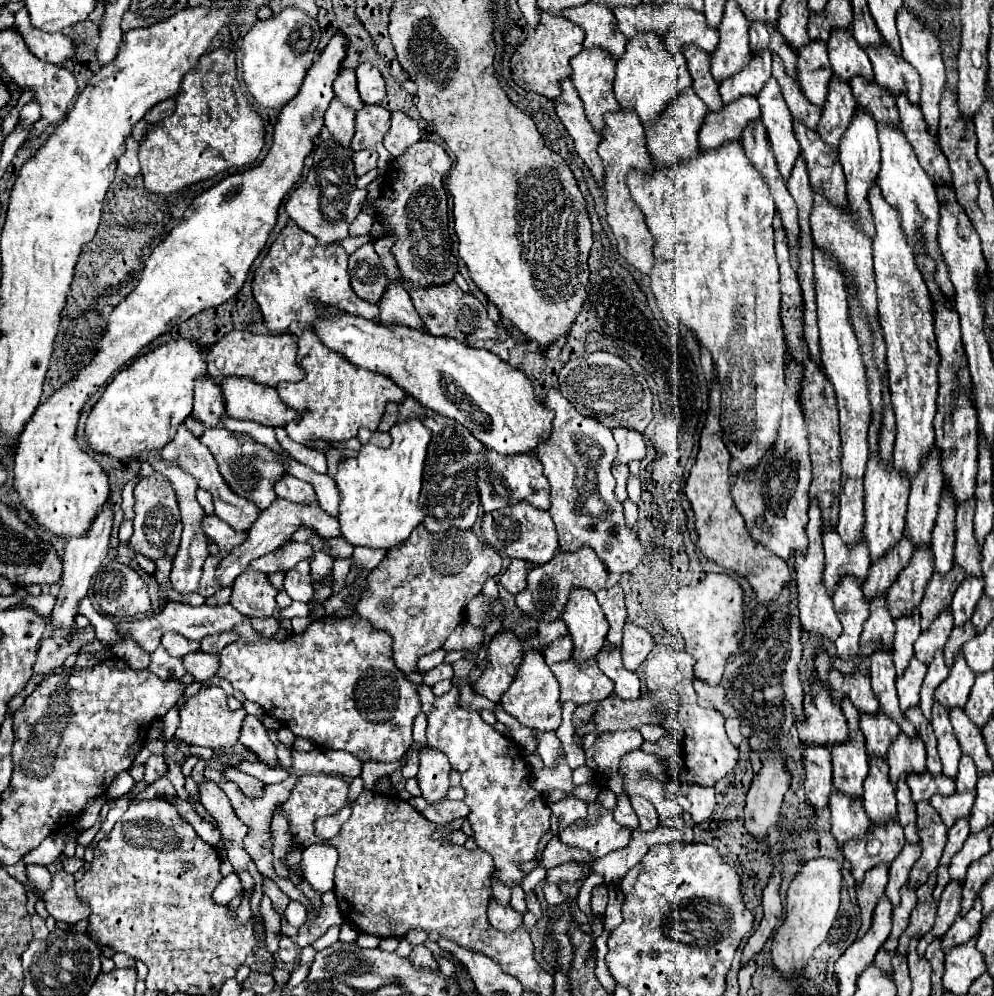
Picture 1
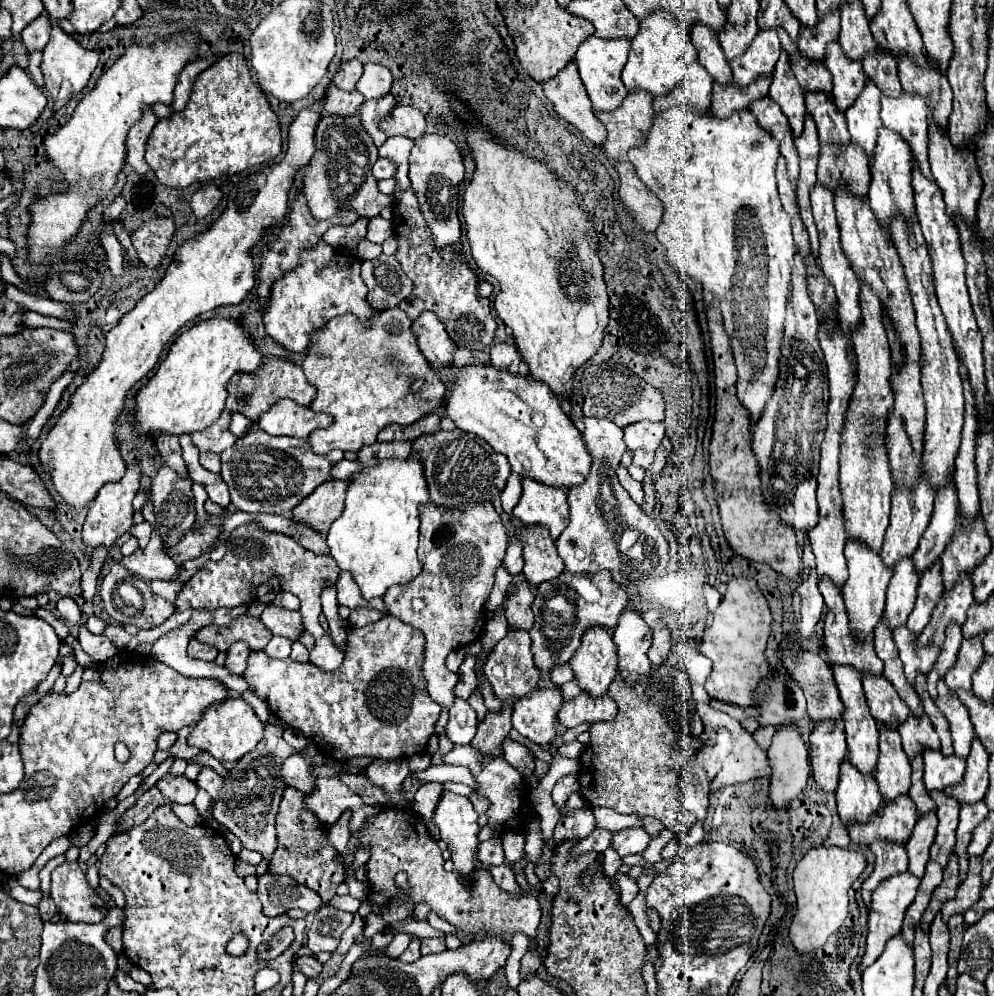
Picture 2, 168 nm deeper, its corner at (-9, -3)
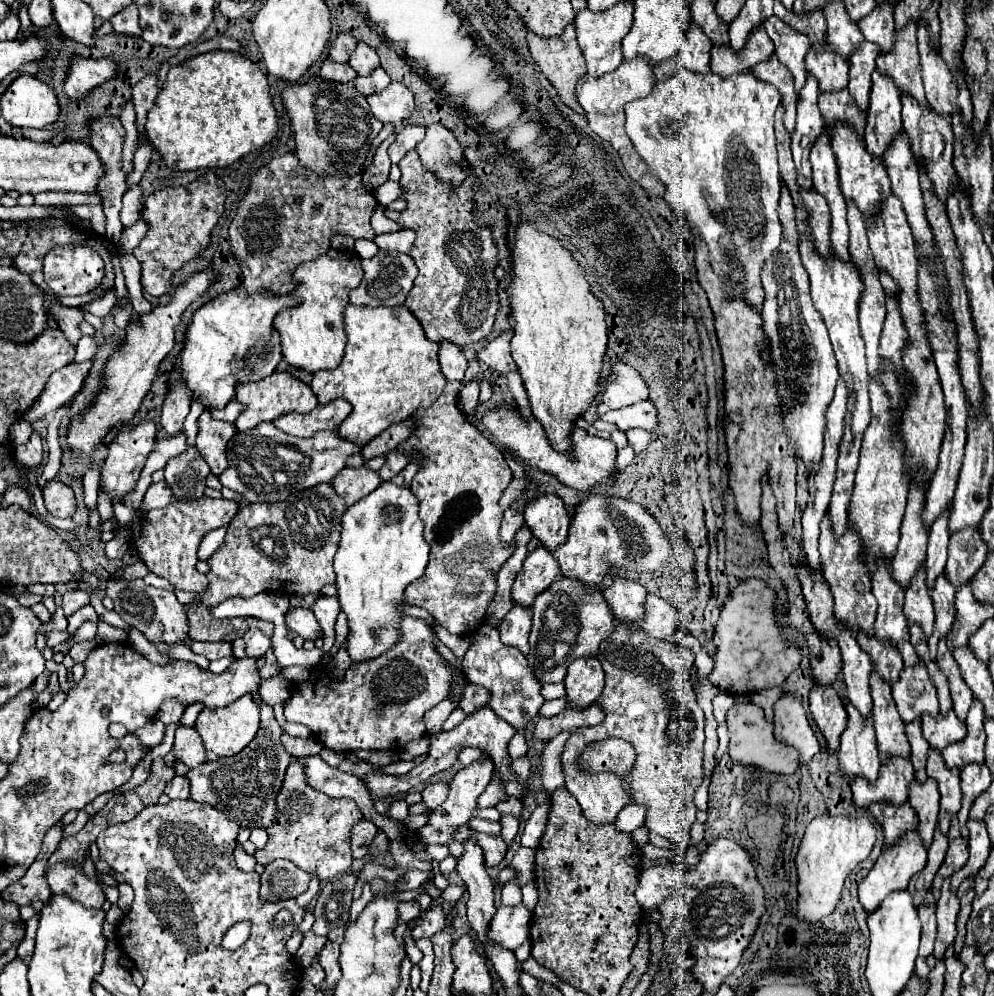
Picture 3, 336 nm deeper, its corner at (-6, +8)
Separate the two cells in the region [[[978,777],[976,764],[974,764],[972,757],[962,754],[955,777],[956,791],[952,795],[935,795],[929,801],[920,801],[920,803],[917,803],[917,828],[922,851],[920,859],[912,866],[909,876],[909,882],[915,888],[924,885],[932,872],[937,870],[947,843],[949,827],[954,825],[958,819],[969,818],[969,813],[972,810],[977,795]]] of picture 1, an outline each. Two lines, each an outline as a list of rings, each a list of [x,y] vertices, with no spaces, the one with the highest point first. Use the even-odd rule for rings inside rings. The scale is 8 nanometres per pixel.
[[[962,754],[955,777],[956,791],[952,795],[935,795],[929,803],[940,814],[946,827],[961,818],[969,818],[977,795],[978,772],[972,757]]]
[[[929,801],[917,803],[917,828],[922,851],[909,876],[909,882],[915,888],[924,885],[932,872],[937,870],[947,843],[949,829]]]

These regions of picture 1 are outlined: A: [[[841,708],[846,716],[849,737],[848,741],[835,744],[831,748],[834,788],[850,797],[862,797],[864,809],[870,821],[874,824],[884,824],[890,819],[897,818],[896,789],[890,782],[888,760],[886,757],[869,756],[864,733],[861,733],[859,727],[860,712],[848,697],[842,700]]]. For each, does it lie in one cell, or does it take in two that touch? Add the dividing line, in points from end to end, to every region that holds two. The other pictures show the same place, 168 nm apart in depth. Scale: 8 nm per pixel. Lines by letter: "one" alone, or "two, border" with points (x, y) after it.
A: two, border (869, 756), (868, 772), (862, 784), (861, 796)

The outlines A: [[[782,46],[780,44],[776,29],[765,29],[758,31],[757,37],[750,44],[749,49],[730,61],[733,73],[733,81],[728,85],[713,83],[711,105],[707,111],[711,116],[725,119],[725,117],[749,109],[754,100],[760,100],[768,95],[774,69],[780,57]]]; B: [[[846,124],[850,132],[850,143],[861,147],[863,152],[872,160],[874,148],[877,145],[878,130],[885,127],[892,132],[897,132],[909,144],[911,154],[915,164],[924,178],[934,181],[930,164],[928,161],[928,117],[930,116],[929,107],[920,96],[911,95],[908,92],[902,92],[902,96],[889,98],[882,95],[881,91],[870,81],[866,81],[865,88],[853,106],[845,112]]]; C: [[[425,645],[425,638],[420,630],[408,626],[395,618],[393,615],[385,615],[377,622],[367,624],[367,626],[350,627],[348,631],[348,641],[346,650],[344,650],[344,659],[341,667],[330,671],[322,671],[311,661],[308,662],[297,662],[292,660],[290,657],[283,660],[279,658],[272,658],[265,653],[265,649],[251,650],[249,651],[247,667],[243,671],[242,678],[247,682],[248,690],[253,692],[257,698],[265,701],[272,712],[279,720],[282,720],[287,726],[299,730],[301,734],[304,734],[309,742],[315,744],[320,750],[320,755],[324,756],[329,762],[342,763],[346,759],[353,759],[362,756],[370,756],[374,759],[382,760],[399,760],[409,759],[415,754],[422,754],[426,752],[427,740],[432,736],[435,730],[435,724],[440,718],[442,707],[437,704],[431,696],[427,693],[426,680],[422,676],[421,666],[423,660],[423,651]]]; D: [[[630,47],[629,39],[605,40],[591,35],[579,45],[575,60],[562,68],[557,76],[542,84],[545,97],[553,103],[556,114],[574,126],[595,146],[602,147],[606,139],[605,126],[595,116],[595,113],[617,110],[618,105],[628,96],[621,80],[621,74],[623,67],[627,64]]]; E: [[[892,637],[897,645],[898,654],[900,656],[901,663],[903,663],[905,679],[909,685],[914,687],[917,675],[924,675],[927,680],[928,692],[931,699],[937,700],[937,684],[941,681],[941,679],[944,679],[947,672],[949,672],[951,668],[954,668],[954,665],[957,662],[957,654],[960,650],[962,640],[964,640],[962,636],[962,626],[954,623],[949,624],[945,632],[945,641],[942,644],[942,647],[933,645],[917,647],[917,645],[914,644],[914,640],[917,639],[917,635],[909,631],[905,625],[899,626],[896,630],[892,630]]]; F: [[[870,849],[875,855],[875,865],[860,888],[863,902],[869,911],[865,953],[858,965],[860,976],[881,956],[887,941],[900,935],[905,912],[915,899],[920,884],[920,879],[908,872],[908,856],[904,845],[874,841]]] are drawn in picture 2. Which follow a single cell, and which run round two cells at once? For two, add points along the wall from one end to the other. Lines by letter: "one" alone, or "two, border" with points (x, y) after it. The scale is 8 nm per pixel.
A: two, border (771, 77), (762, 76), (744, 87), (737, 87), (732, 84)
B: two, border (881, 94), (879, 117), (884, 124)
C: one
D: two, border (575, 61), (578, 75), (594, 113)
E: two, border (940, 647), (937, 659), (926, 677)
F: two, border (907, 871), (888, 876), (872, 892), (869, 909)

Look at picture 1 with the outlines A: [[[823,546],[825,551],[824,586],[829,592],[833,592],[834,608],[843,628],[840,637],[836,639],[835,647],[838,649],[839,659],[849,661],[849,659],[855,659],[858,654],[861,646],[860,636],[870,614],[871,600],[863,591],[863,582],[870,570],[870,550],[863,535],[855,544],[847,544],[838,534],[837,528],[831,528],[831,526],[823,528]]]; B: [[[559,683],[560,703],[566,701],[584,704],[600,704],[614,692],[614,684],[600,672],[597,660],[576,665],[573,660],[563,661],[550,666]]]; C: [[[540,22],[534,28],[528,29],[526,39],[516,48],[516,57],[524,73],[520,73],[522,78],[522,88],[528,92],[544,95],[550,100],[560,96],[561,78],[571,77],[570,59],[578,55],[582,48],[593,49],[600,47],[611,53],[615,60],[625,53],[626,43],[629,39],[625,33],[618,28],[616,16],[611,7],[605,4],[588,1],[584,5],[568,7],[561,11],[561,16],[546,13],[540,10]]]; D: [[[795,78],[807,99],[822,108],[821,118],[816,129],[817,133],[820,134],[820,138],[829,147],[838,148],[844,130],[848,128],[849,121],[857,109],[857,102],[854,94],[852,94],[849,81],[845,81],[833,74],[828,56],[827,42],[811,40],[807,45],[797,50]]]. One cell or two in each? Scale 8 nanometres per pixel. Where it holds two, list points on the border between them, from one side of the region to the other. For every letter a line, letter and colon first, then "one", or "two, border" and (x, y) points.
A: two, border (863, 581), (856, 576), (844, 575), (835, 585), (833, 592)
B: one
C: two, border (561, 16), (572, 20), (582, 29), (584, 32), (583, 47)
D: two, border (832, 73), (827, 83), (827, 91), (822, 108)

